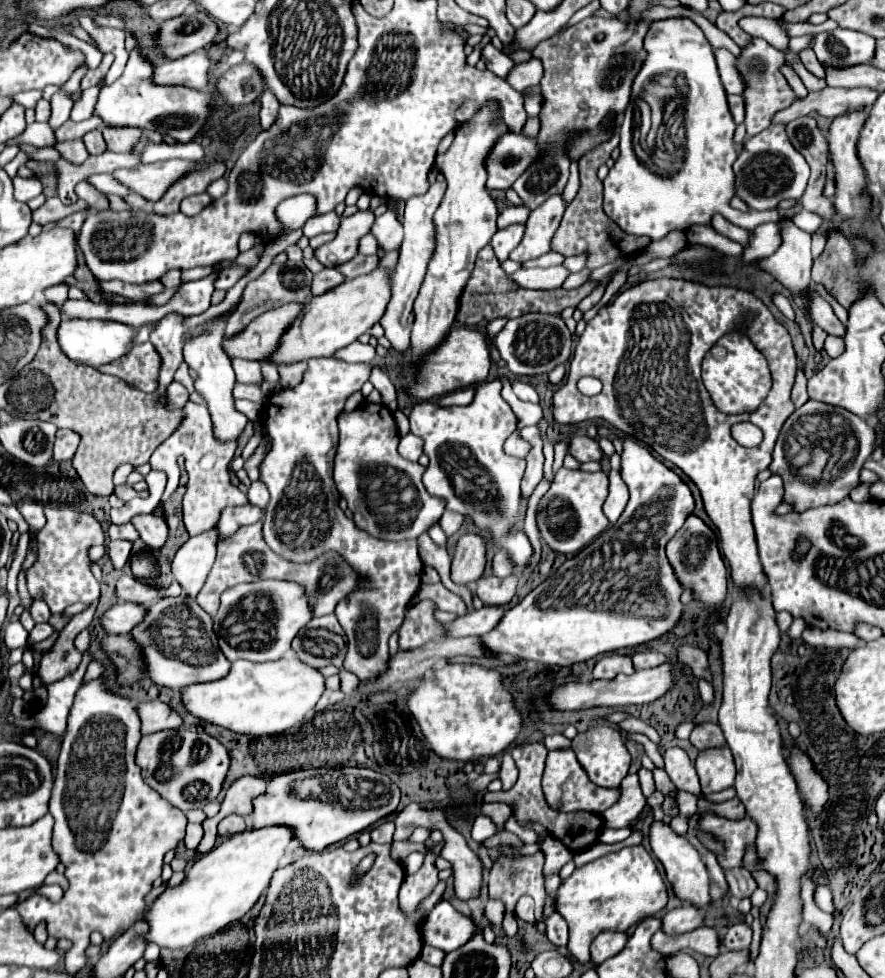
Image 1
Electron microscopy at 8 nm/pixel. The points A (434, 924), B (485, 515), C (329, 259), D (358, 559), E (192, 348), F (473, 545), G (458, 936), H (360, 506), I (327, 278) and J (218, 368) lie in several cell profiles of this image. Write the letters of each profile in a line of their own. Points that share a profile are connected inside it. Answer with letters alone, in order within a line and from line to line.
A G
B
C
D
E J
F
H
I

